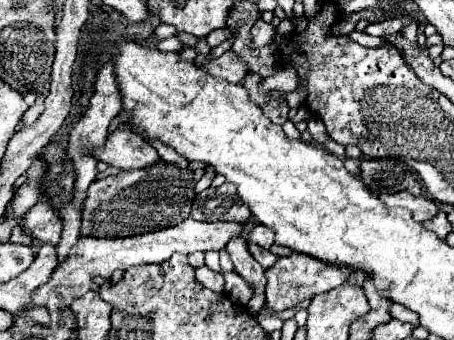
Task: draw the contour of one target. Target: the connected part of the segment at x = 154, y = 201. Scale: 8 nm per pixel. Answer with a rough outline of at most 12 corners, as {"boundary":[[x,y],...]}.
{"boundary":[[163,162],[95,180],[81,236],[183,222],[193,172]]}

